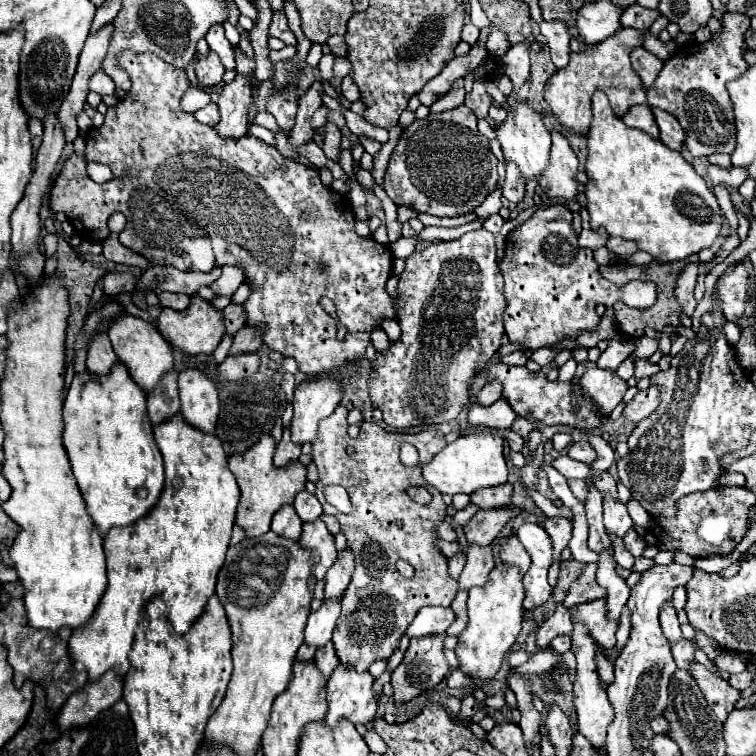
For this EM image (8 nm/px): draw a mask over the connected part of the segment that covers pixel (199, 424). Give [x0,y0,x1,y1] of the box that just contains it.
[178,369,220,433]

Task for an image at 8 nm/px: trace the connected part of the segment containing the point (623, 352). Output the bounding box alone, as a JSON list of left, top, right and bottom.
[596,333,634,371]

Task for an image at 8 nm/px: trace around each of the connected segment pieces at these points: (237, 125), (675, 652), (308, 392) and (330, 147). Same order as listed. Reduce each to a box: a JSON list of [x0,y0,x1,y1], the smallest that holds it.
[[216,75,252,137],[670,639,694,673],[292,377,342,445],[322,121,342,163]]

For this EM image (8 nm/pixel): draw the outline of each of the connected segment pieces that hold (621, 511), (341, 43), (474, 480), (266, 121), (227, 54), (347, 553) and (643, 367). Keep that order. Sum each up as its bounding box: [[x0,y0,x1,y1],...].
[[604,497,634,537],[326,35,347,56],[424,431,508,493],[253,111,284,133],[206,23,234,69],[326,547,354,599],[634,359,660,379]]

